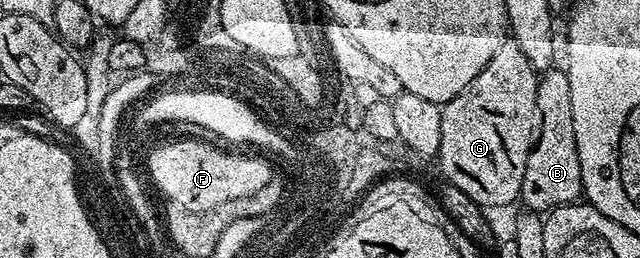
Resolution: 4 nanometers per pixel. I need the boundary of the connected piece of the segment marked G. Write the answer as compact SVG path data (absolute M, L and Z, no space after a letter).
M507 38L502 41L500 50L496 50L496 54L492 54L492 58L488 62L488 66L484 66L484 70L480 70L480 74L476 74L476 78L472 78L472 82L468 82L468 86L464 90L460 90L460 94L456 94L456 98L452 98L446 104L441 105L440 114L440 138L436 162L442 167L442 172L446 175L447 180L456 186L462 193L466 194L472 201L478 203L479 207L488 206L504 206L514 204L521 195L522 184L524 178L524 166L526 159L530 153L530 145L536 139L536 90L538 89L539 73L534 71L524 54L520 54L520 48L516 46L513 38Z

